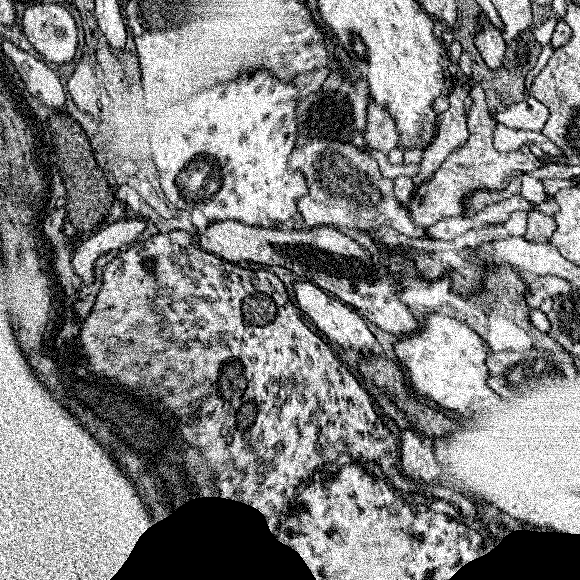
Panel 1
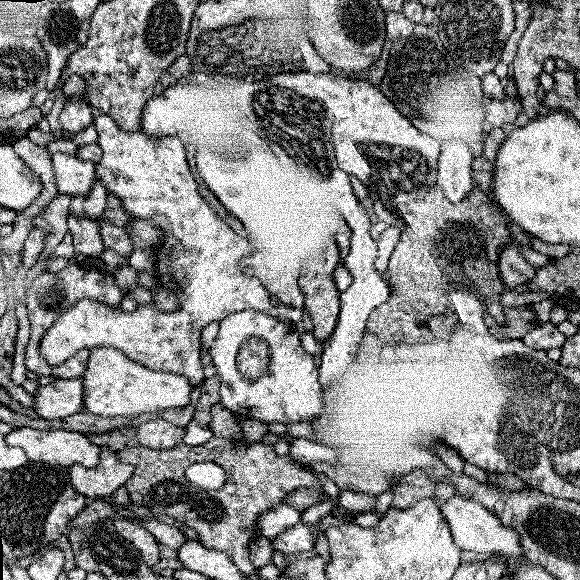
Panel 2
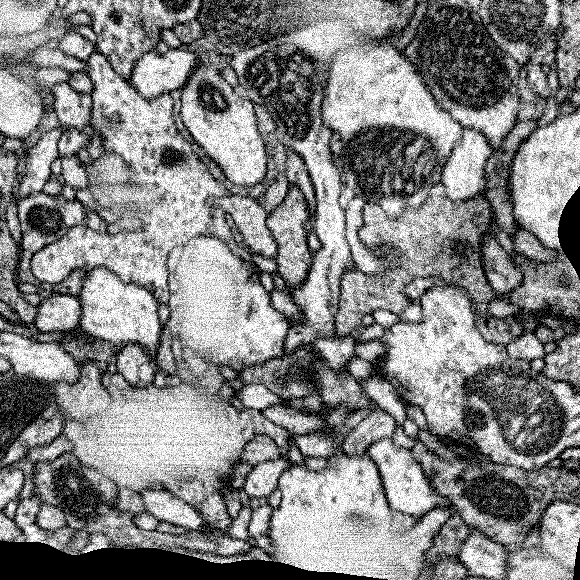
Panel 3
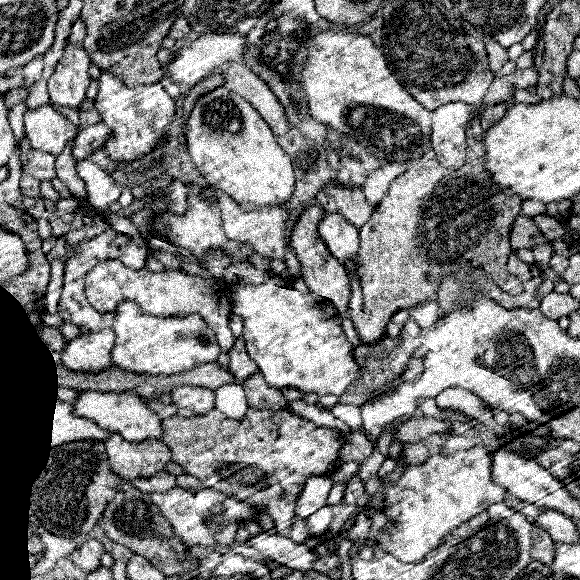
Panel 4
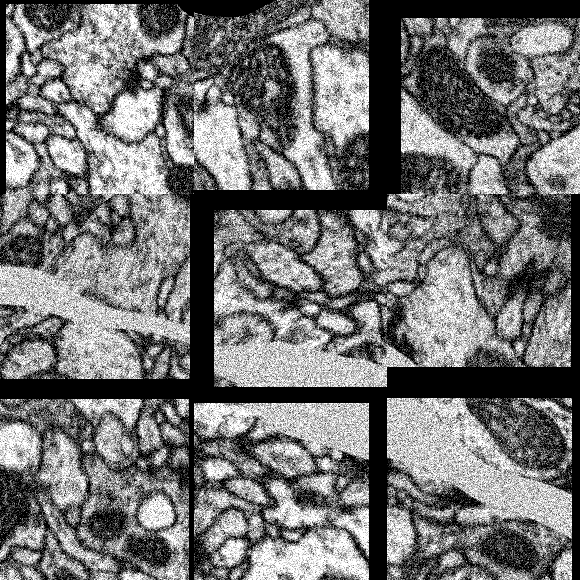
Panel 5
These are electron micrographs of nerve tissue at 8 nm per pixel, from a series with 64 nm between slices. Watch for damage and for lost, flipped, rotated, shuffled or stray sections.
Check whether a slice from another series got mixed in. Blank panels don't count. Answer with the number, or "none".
1

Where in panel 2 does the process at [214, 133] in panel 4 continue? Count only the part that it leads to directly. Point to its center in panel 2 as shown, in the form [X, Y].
[237, 164]

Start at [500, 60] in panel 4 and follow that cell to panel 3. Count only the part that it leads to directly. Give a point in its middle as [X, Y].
[538, 81]

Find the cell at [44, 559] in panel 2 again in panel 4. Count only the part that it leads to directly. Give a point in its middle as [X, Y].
[88, 557]

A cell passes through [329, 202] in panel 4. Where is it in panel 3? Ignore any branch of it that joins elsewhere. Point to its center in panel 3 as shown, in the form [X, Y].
[297, 172]

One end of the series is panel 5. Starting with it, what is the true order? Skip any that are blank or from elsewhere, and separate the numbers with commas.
5, 3, 2, 4

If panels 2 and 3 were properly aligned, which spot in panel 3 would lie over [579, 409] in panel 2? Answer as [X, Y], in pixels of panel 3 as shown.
[552, 421]

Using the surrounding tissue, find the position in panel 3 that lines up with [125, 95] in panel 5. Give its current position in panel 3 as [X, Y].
[142, 56]

